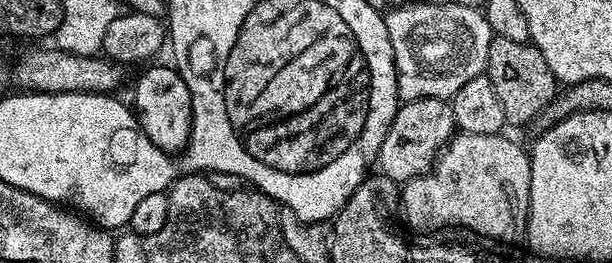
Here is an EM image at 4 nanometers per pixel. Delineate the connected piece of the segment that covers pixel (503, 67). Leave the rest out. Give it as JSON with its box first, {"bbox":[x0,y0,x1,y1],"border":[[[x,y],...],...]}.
{"bbox":[486,37,558,124],"border":[[[493,37],[490,41],[490,53],[486,68],[488,80],[494,85],[494,93],[498,93],[498,101],[502,101],[505,124],[529,123],[541,115],[558,94],[558,80],[546,65],[546,57],[533,47],[531,42],[510,41],[507,37]]]}

